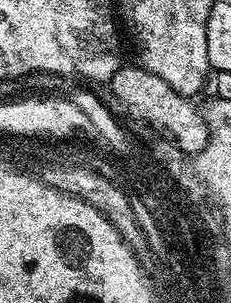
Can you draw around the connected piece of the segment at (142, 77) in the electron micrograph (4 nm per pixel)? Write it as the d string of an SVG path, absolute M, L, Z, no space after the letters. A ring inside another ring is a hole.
M123 66L112 74L114 79L114 92L117 92L115 101L124 102L129 111L136 114L137 118L145 118L153 125L160 126L161 130L169 133L174 141L178 141L182 148L204 150L208 131L206 120L200 111L199 105L195 103L188 106L188 102L182 102L182 96L164 78L156 78L147 68L135 66Z

